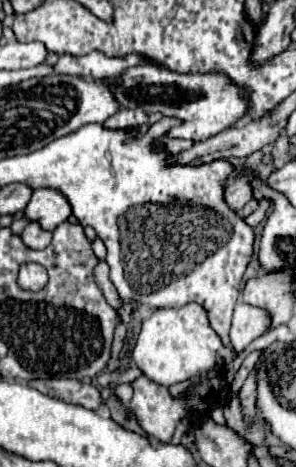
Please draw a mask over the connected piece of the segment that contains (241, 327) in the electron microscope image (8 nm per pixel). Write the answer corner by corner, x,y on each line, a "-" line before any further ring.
238,302
234,308
230,340
236,352
242,352
252,340
262,336
270,326
270,314
264,308
256,308
244,302

